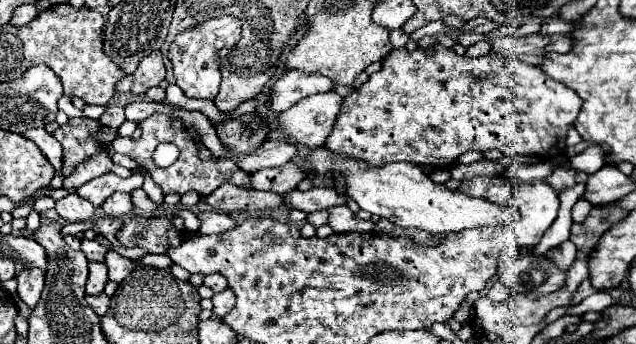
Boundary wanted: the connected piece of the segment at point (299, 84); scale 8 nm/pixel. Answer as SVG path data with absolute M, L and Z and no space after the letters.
M289 71L275 85L271 93L271 111L287 111L295 101L301 101L309 95L329 93L335 89L335 83L321 73L303 73Z

